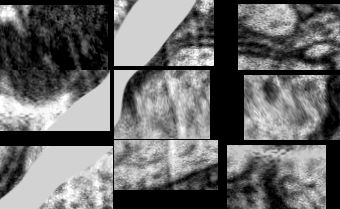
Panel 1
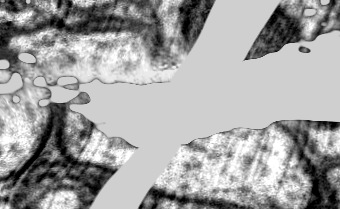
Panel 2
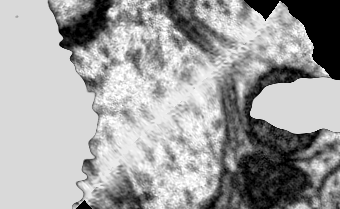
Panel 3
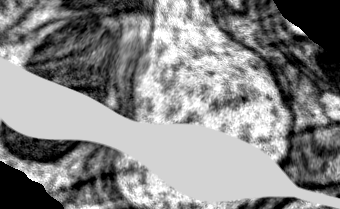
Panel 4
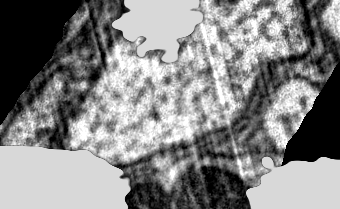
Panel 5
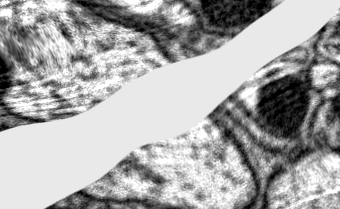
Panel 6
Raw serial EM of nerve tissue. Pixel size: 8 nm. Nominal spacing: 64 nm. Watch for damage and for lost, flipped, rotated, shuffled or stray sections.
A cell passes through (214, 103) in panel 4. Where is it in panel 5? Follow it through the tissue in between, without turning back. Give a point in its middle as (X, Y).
(186, 62)

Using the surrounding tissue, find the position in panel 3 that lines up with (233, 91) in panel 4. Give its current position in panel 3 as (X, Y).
(115, 98)

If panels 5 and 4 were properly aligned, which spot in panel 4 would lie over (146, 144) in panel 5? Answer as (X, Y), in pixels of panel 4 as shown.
(161, 39)

